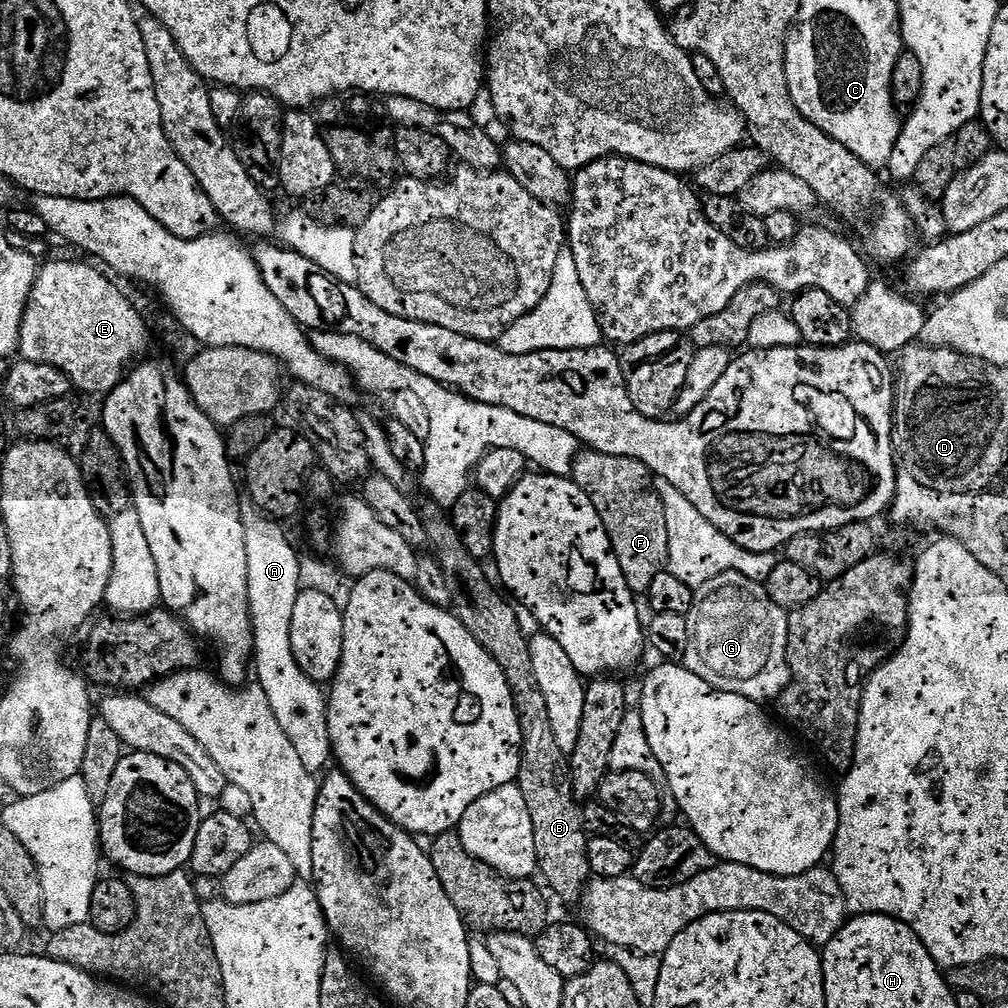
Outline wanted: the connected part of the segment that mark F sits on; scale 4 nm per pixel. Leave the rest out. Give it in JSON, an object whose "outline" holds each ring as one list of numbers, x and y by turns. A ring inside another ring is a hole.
{"outline":[[581,450,576,453,576,460,572,464,571,479,588,495,590,502,594,502,608,531,612,551,616,553,626,574,626,582,632,587,633,593,647,593,652,583,665,571,670,539,670,515,668,516,667,510,664,509,663,498,656,493,657,481,654,479,654,473,643,462,629,456,611,456,605,452]]}

